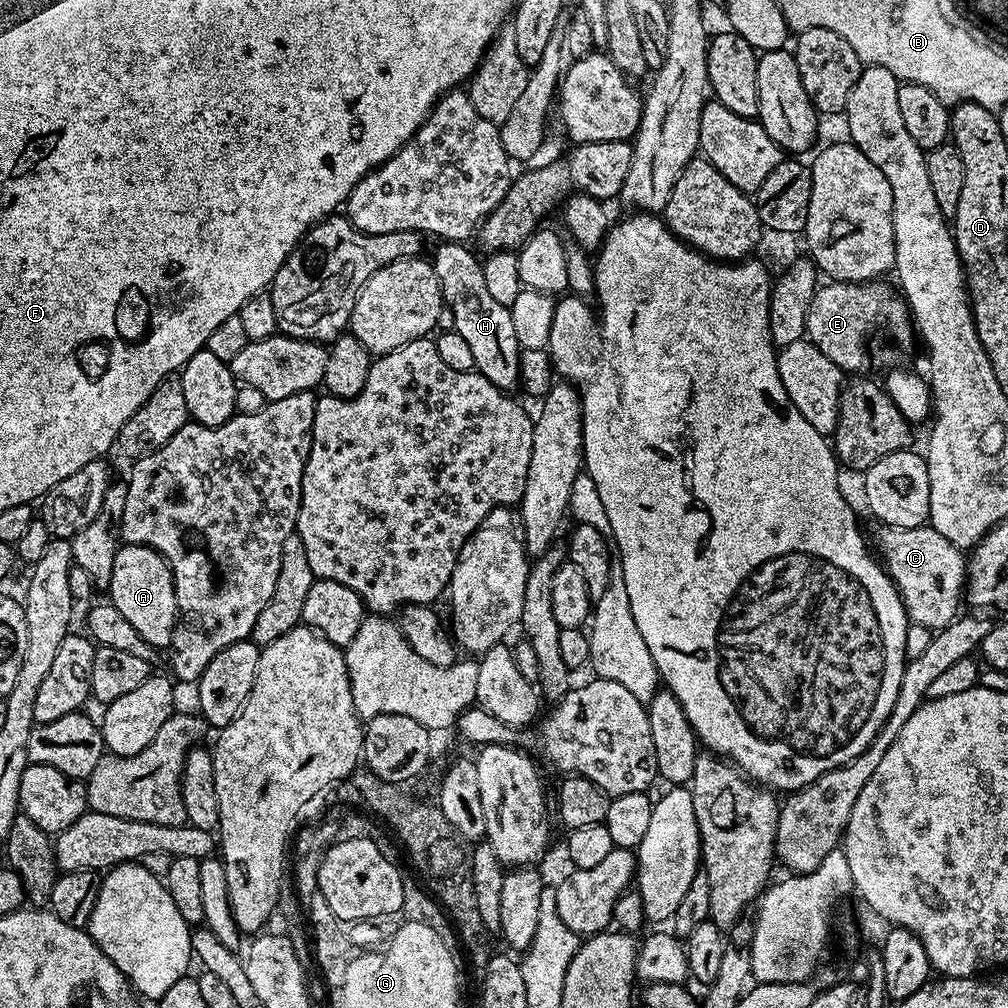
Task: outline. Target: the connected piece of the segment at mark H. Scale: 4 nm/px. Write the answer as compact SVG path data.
M440 242L437 243L436 253L430 256L430 263L434 274L438 274L438 282L442 290L442 298L447 315L452 315L451 327L458 334L462 334L462 339L470 346L470 351L474 354L476 363L475 371L484 376L494 386L505 390L515 389L520 383L520 353L522 351L518 342L518 337L514 332L514 318L512 309L502 306L502 302L496 301L490 295L486 286L486 281L482 275L484 265L481 257L475 256L464 242Z

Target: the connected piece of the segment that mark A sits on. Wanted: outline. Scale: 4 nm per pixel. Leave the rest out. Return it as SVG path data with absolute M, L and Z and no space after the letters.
M121 543L116 549L114 574L108 583L106 595L118 613L134 626L152 649L167 649L171 645L178 615L172 567L153 548L147 548L144 544Z

